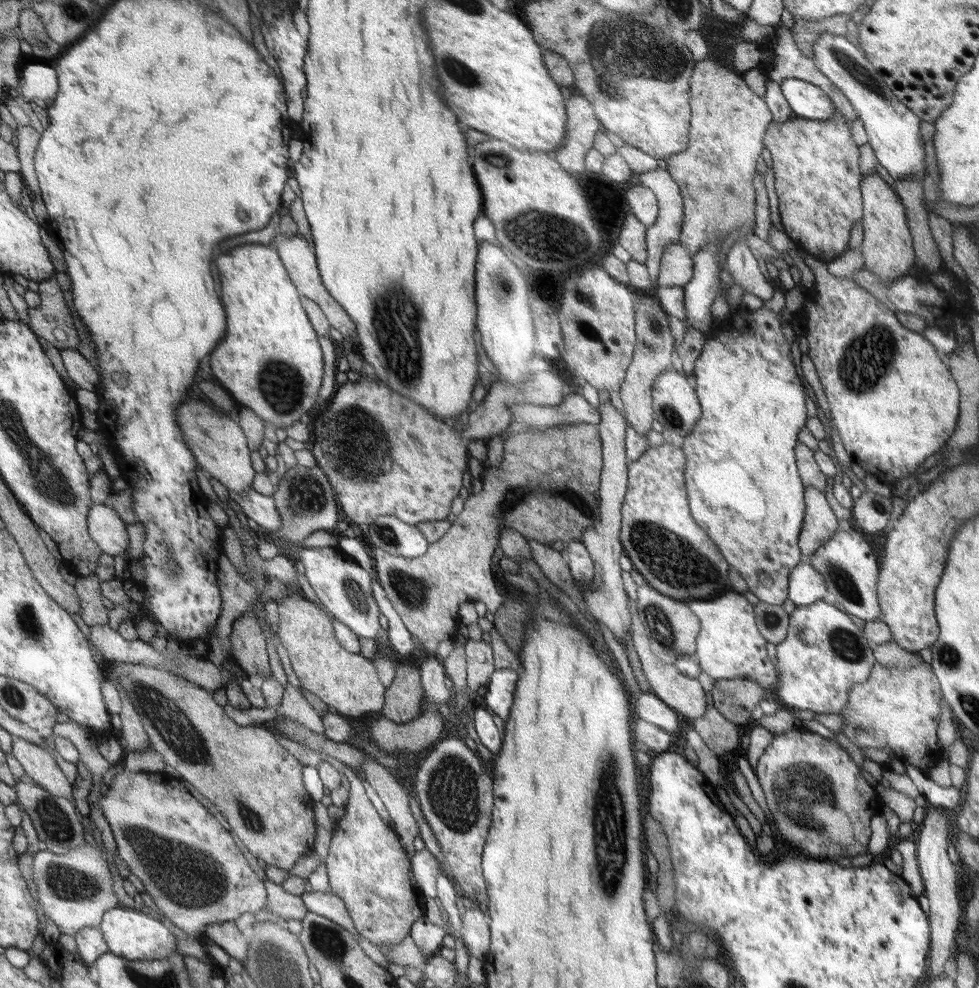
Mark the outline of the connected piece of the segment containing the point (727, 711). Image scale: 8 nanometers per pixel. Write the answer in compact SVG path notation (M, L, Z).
M717 680L711 692L713 707L734 726L745 724L750 712L763 700L765 689L755 680Z

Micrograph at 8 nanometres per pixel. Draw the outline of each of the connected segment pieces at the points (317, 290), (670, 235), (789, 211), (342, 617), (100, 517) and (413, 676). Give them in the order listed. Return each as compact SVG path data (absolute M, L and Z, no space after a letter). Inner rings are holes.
M276 233L273 241L275 241L276 251L280 253L281 260L284 261L284 268L287 270L288 276L292 277L293 284L297 287L297 290L305 298L312 300L322 310L331 328L335 328L341 334L341 346L343 346L344 350L353 350L357 336L356 326L348 313L345 312L345 309L341 308L340 304L337 304L337 301L324 287L324 283L320 279L319 266L316 264L315 248L305 239L297 238L296 236L286 238L286 236Z
M659 167L649 172L638 173L635 179L635 183L645 185L645 188L652 189L652 192L656 196L656 202L659 204L659 214L656 216L655 222L651 224L651 226L646 227L645 235L646 261L644 265L652 280L652 290L647 290L647 294L652 294L654 289L657 288L656 276L660 270L660 258L664 252L664 248L668 246L668 244L678 244L680 242L680 232L682 229L682 222L684 222L683 198L680 194L680 188L670 177L670 174Z
M835 109L827 120L793 119L768 124L763 143L773 160L773 182L779 200L779 216L784 233L809 256L828 263L847 248L849 230L861 222L861 196L859 196L859 154L851 140L845 117Z
M301 547L297 560L303 566L303 574L311 590L315 592L315 596L326 610L331 612L331 616L347 625L358 637L375 639L380 628L377 621L379 609L371 594L371 583L367 572L342 550L333 547Z
M94 504L89 515L89 534L109 556L127 556L129 532L121 515L110 506Z
M399 665L395 669L395 678L385 689L381 714L395 724L407 723L417 717L422 695L419 670L409 665Z

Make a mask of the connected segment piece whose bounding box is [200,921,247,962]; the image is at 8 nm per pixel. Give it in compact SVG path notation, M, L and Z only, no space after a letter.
M233 921L213 923L200 932L215 945L219 945L231 958L242 962L245 956L247 936L240 933Z

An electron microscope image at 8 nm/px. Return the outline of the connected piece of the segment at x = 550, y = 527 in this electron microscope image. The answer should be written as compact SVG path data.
M577 423L575 425L561 425L559 427L547 427L545 429L527 428L525 432L517 433L515 435L509 435L503 441L503 460L497 468L484 468L480 482L482 484L481 491L479 493L470 493L469 496L463 501L463 509L458 515L455 515L455 520L450 528L433 544L428 544L426 551L418 557L404 557L397 556L391 553L386 553L383 549L374 548L373 550L373 562L375 562L374 571L376 574L377 582L381 585L381 588L385 591L386 597L395 609L395 612L399 615L401 622L404 624L406 631L412 636L416 636L423 646L424 650L430 655L435 653L436 648L447 638L453 639L457 633L457 626L459 626L459 616L457 616L457 610L459 605L463 602L473 603L476 600L480 600L485 604L486 610L489 610L494 614L494 610L501 604L501 596L497 594L495 590L495 584L493 584L493 572L491 572L491 554L493 549L499 546L499 532L501 528L505 528L505 525L509 525L509 528L513 528L515 532L519 533L521 537L527 538L528 541L534 540L540 544L555 544L556 540L560 540L563 544L567 544L570 541L581 542L581 536L585 529L591 528L596 525L599 520L599 510L597 510L597 500L595 500L595 494L598 494L597 488L600 488L600 474L601 474L601 442L599 430L596 426L585 423Z

